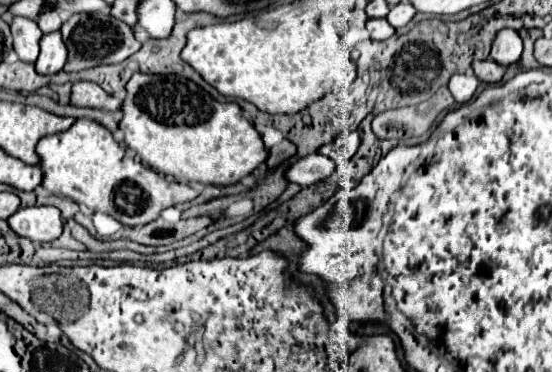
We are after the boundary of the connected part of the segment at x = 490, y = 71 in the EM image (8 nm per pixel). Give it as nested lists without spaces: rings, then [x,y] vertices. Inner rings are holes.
[[[492,59],[476,61],[476,63],[472,63],[472,69],[474,69],[476,77],[484,83],[500,83],[506,73],[506,67],[502,67],[500,63],[496,63]]]

